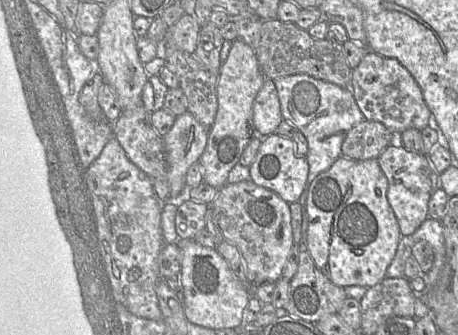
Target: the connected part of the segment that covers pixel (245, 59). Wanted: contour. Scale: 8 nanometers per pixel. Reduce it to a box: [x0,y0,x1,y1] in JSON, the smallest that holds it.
[199,39,266,189]

